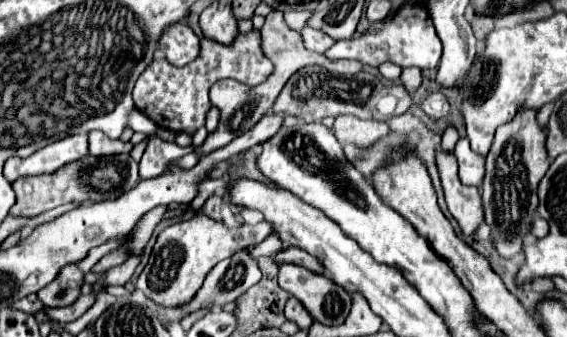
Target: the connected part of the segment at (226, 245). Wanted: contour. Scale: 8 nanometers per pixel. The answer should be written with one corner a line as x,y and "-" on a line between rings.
199,211
187,221
179,221
179,223
165,227
157,235
155,245
153,245
151,255
149,255
149,263
145,265
143,273
139,275
135,287
141,289
145,293
145,297
157,305
177,307
181,303
187,303
195,295
195,291
199,291
205,275
221,259
227,259
227,257
235,255
237,251
247,249
249,245
263,241
271,233
273,233
273,229
265,221
257,223
257,225
245,223
241,227
231,229
225,223
209,219
207,215
203,215

